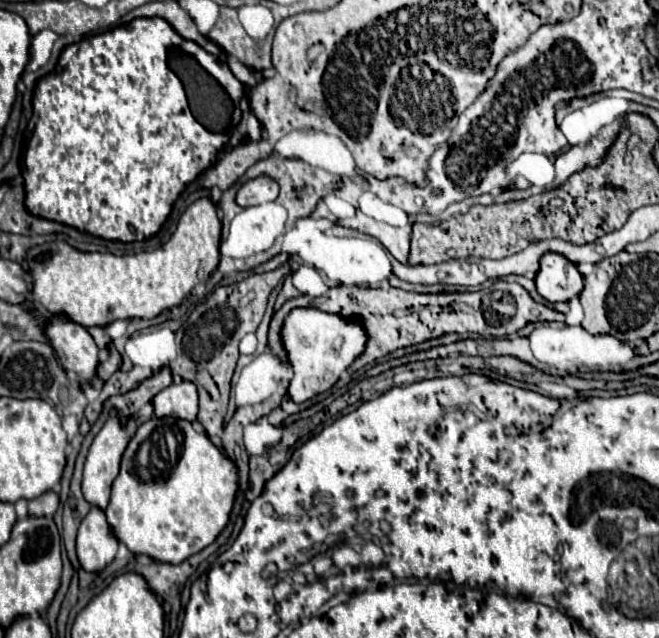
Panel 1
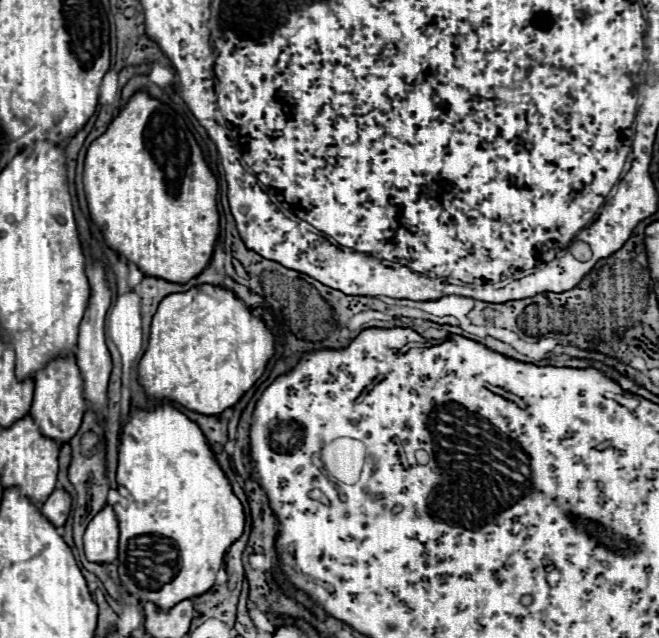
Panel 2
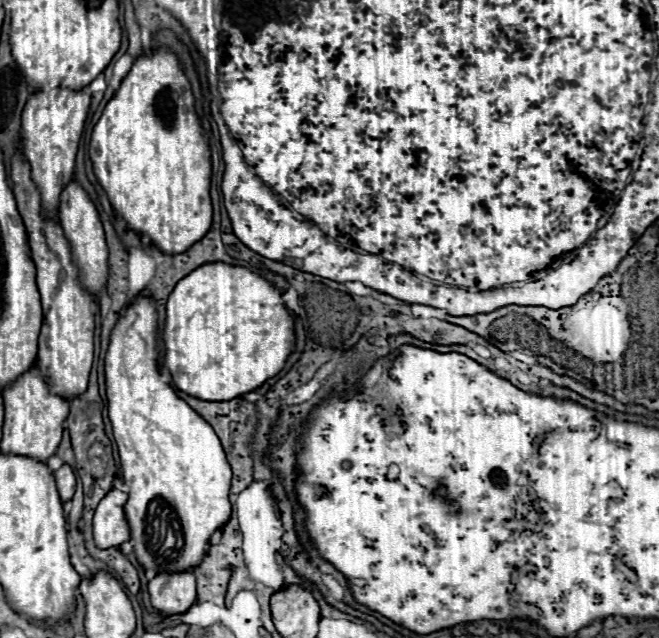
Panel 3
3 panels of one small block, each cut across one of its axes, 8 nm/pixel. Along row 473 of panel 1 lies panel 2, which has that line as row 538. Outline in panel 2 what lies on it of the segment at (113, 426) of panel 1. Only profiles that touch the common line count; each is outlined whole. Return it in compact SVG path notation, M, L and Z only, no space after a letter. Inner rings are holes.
M106 504L88 524L84 534L84 552L90 562L112 562L118 556L118 518Z

